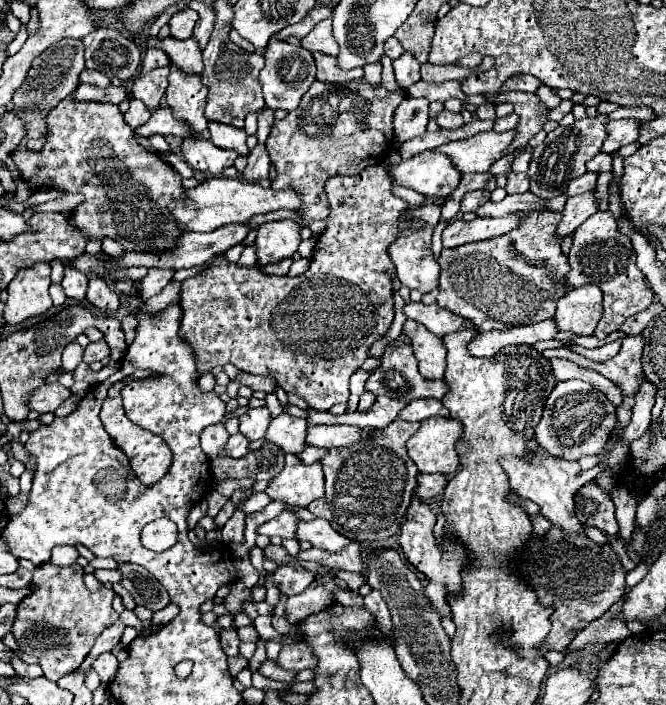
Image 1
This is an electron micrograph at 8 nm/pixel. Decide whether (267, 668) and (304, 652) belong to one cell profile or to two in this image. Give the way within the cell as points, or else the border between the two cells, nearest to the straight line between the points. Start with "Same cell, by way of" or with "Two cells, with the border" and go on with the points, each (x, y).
Two cells, with the border (275, 662), (276, 666), (279, 666), (280, 668), (282, 668), (282, 670), (287, 670), (296, 673)

